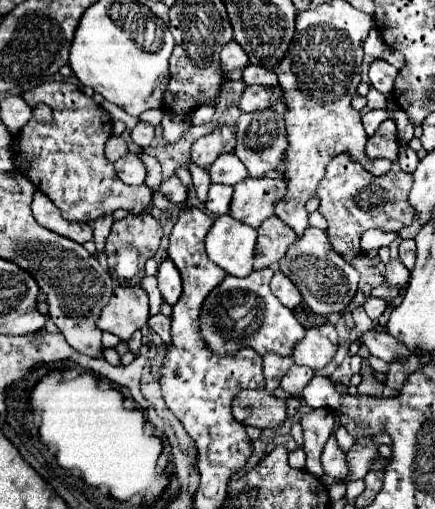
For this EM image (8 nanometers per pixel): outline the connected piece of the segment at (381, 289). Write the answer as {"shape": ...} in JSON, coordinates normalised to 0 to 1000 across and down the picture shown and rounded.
{"shape":[[[880,552],[880,560],[862,564],[853,576],[853,583],[883,585],[892,599],[899,597],[903,587],[917,580],[917,566],[897,562],[887,552]]]}

